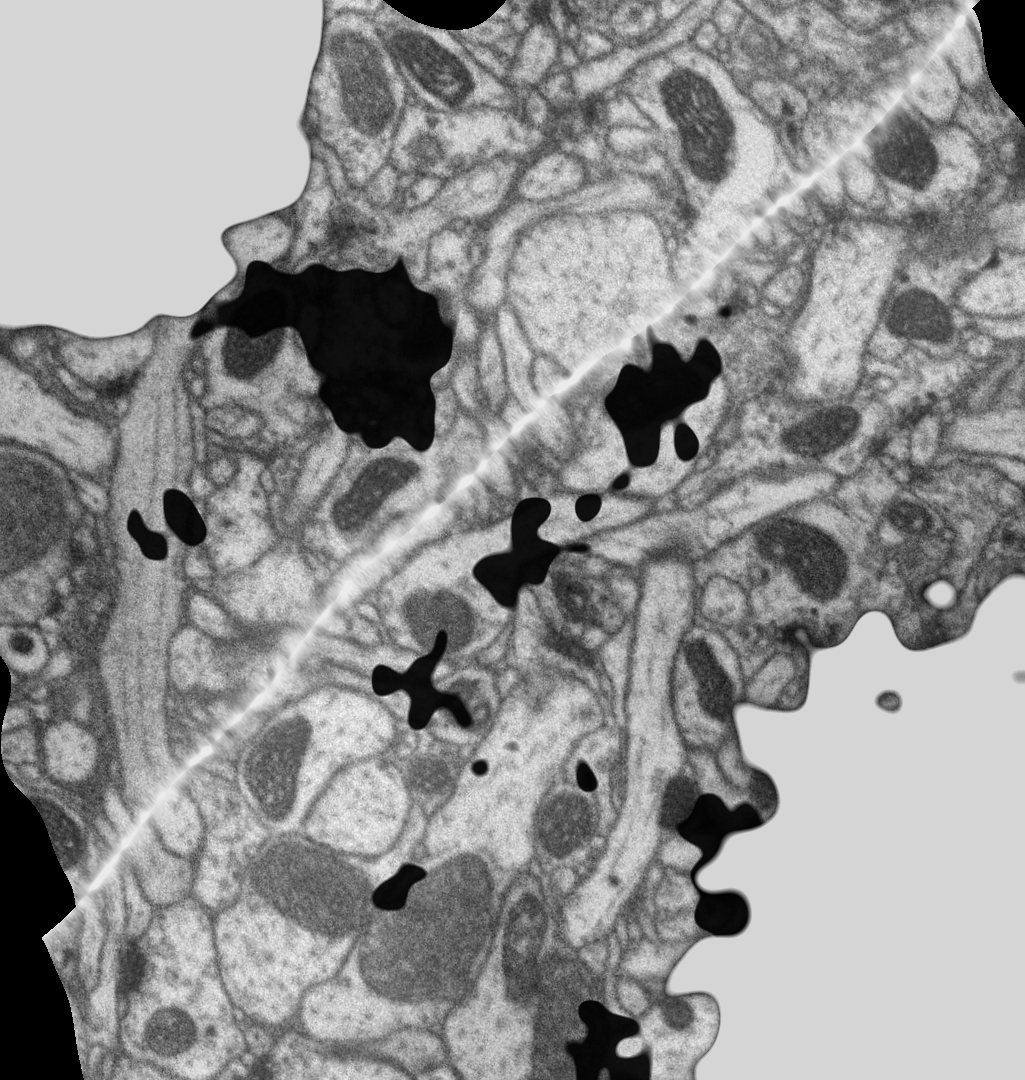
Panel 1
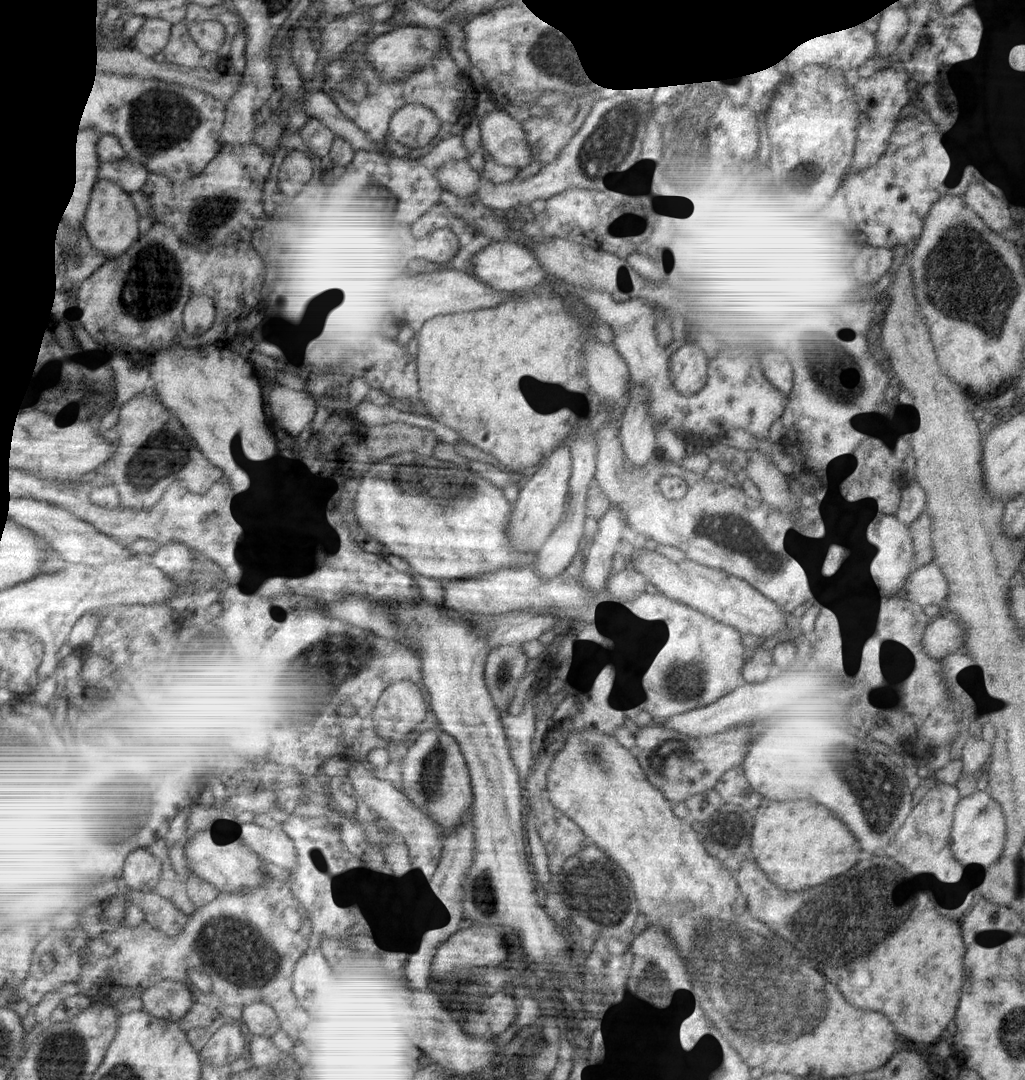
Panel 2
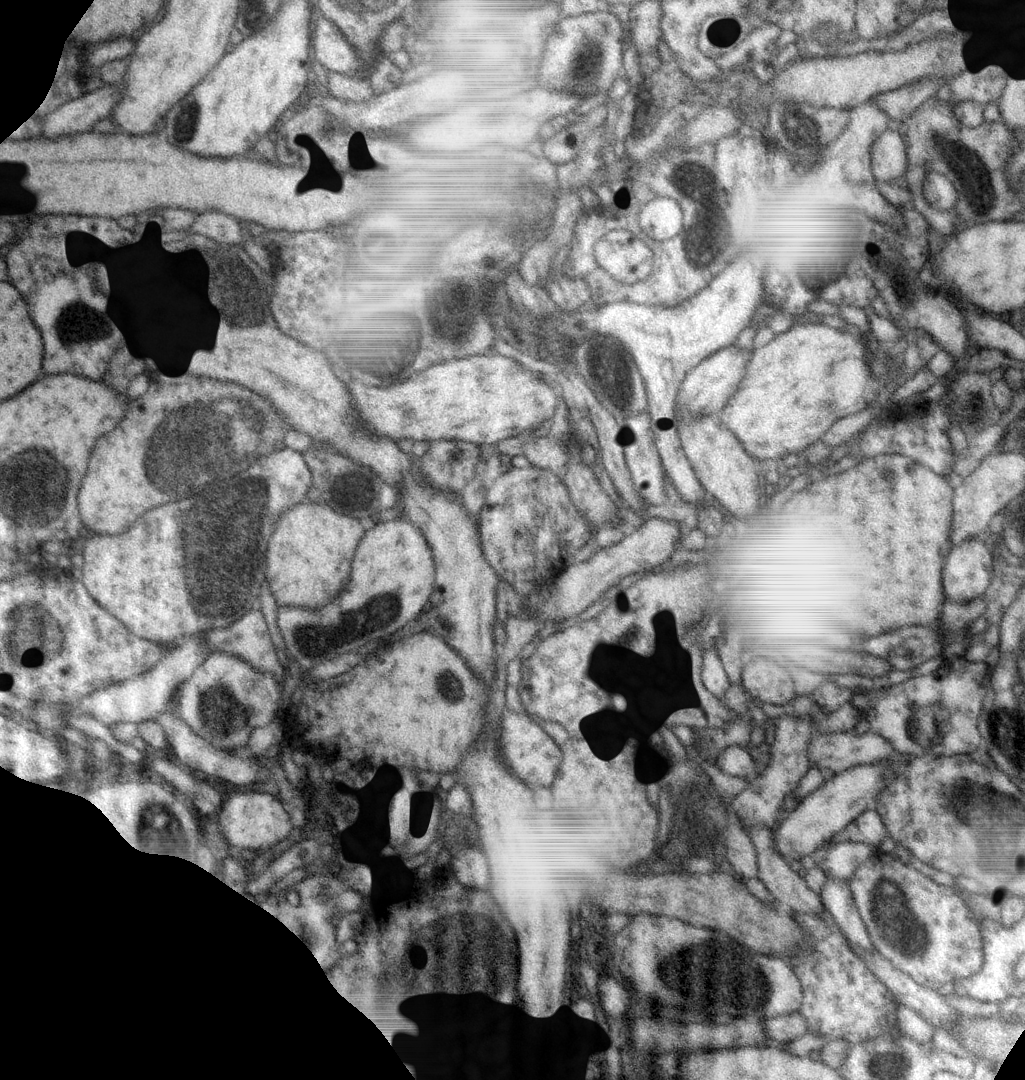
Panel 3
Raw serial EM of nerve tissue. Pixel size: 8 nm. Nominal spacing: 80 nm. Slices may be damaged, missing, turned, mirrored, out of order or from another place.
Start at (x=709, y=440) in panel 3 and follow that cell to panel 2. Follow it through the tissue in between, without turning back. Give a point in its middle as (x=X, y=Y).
(x=535, y=514)

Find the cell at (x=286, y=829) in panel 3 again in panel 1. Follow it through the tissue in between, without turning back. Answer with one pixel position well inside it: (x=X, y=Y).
(x=70, y=751)

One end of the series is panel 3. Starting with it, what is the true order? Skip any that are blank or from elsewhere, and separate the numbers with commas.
3, 2, 1

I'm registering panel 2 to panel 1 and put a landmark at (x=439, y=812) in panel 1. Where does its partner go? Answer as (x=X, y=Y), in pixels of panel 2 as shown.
(x=718, y=863)

